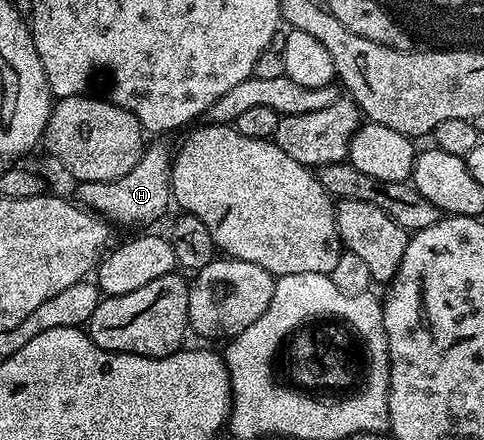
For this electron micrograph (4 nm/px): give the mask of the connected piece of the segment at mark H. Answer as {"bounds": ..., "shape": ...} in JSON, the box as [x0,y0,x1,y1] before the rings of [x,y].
{"bounds":[75,142,173,227],"shape":[[[149,142],[144,148],[144,156],[138,161],[138,165],[134,165],[134,169],[130,169],[130,173],[126,173],[126,177],[118,177],[118,181],[79,184],[75,188],[75,198],[89,212],[99,213],[113,224],[121,223],[124,227],[132,227],[135,223],[152,223],[155,219],[162,218],[168,203],[170,207],[173,202],[173,158],[173,152],[168,152],[166,144]]]}

